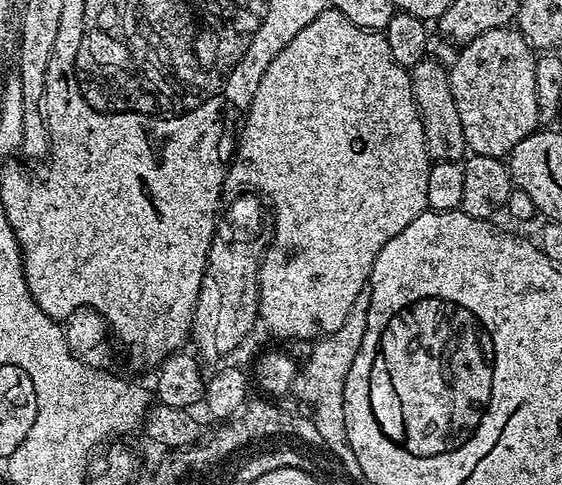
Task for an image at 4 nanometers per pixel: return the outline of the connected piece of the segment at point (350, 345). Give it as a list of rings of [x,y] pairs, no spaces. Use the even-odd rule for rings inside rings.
[[[367,291],[354,299],[354,307],[350,307],[350,315],[346,315],[346,323],[338,327],[338,331],[327,334],[311,346],[312,354],[308,362],[302,365],[302,376],[298,381],[298,391],[312,404],[311,420],[316,422],[316,437],[320,441],[326,439],[332,449],[344,458],[346,467],[356,469],[354,451],[346,435],[346,407],[344,406],[344,388],[346,375],[350,375],[350,363],[354,363],[354,355],[358,355],[358,347],[362,343],[362,335],[366,335],[366,315],[370,307],[370,295]]]

